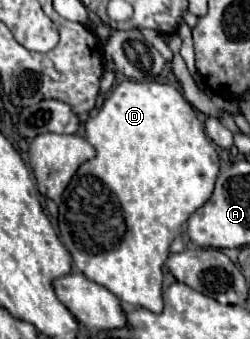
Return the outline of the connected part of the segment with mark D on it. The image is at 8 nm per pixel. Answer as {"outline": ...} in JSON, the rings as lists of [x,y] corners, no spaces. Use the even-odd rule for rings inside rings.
{"outline":[[[153,79],[123,80],[117,84],[103,108],[87,120],[85,138],[97,150],[95,158],[79,166],[59,204],[59,232],[63,246],[71,252],[75,266],[89,280],[105,286],[121,302],[161,312],[161,268],[169,256],[169,244],[181,232],[185,220],[201,208],[219,174],[215,144],[205,136],[191,104],[173,85]]]}

